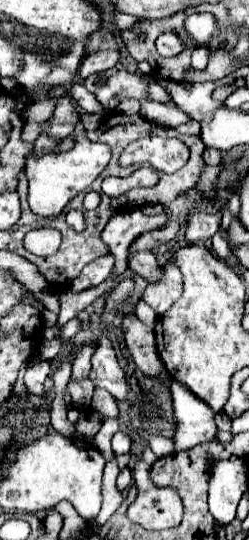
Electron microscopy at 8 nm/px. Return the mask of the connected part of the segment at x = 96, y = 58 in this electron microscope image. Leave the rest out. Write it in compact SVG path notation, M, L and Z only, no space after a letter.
M117 50L91 52L91 54L87 54L85 60L81 62L77 76L79 76L81 80L85 80L85 78L89 78L89 76L95 74L95 72L103 72L103 70L107 70L107 68L113 68L113 66L117 64L117 60L119 60L119 52L117 52Z

